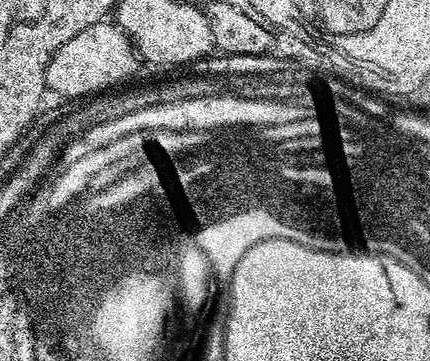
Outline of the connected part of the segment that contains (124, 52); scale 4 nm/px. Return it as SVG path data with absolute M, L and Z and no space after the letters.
M109 19L101 20L99 24L88 26L88 30L80 30L76 38L68 38L60 50L51 53L46 71L46 87L58 96L90 98L128 79L134 72L134 60L136 49L124 30Z

